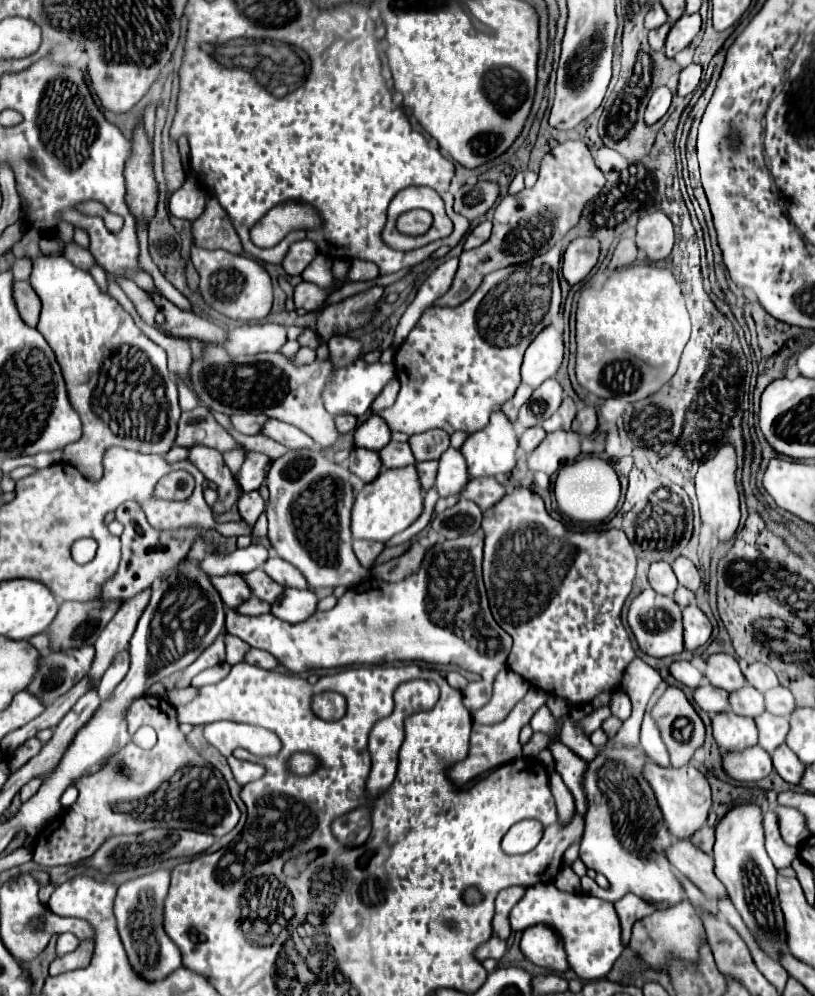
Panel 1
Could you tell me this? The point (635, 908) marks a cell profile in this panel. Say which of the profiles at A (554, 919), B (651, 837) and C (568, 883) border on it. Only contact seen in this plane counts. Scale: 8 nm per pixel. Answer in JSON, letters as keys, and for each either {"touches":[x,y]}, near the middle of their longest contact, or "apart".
{"A":{"touches":[620,925]},"B":{"touches":[639,898]},"C":"apart"}

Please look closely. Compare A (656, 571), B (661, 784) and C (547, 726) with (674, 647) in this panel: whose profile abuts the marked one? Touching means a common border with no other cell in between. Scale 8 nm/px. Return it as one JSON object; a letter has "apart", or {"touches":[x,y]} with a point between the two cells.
{"A":{"touches":[659,592]},"B":"apart","C":"apart"}

